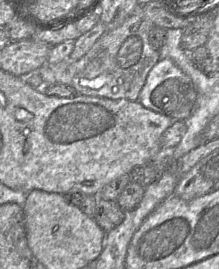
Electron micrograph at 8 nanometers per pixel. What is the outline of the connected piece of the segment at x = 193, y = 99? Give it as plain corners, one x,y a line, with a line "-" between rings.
165,58
150,71
138,102
175,121
184,121
198,109
199,96
192,79
172,59

